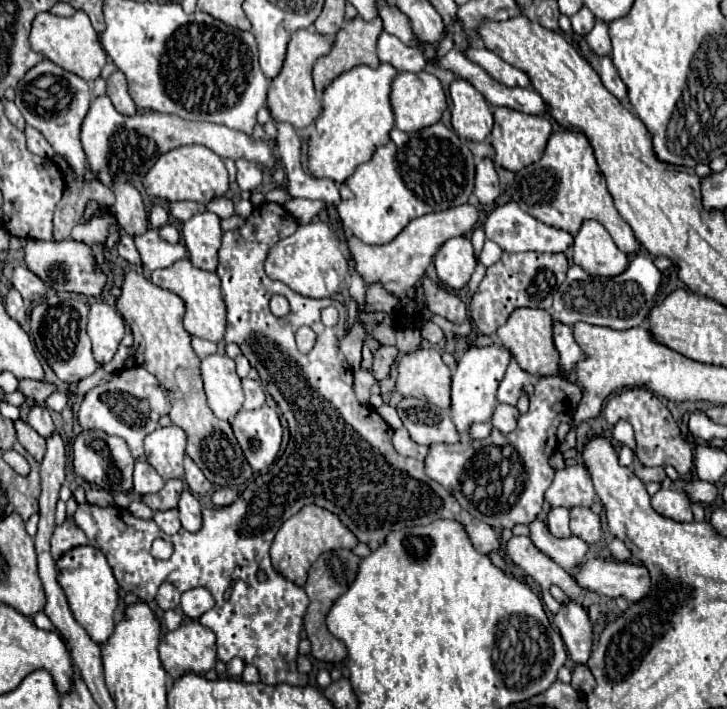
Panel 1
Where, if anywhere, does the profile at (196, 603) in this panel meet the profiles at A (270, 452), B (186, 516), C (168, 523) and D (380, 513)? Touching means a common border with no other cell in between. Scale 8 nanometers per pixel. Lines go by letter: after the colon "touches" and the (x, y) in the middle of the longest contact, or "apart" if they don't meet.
A: apart
B: apart
C: apart
D: touches (209, 592)

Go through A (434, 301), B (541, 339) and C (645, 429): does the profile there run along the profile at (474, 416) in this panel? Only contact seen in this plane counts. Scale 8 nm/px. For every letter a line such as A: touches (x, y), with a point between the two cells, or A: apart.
A: apart
B: touches (505, 347)
C: apart

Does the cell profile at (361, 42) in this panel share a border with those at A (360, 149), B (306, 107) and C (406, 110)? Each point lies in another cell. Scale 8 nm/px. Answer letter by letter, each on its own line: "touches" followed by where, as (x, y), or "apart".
A: touches (349, 70)
B: touches (313, 67)
C: apart

